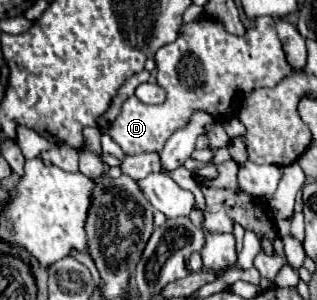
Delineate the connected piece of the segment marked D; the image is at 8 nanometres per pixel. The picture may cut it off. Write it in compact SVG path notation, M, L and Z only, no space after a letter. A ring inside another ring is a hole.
M205 16L183 24L173 44L161 46L155 52L157 84L165 88L167 98L163 104L141 104L131 96L121 114L109 124L111 138L123 148L125 154L135 156L143 152L161 152L169 136L177 128L189 124L193 112L213 112L217 120L231 120L241 108L241 100L253 92L253 88L273 88L279 80L291 74L291 66L285 60L283 44L277 38L275 22L271 16L261 16L255 26L247 28L243 36L229 34L223 22ZM227 82L227 90L223 84Z

